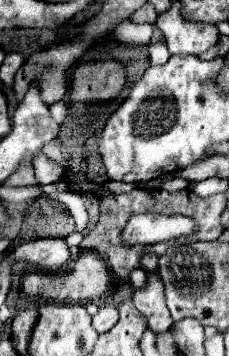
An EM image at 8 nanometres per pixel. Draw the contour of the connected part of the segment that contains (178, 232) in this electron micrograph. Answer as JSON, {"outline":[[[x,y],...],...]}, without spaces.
{"outline":[[[138,213],[130,217],[130,221],[124,225],[120,235],[128,247],[134,247],[134,245],[150,247],[156,243],[188,237],[194,231],[196,231],[196,223],[188,215]]]}

